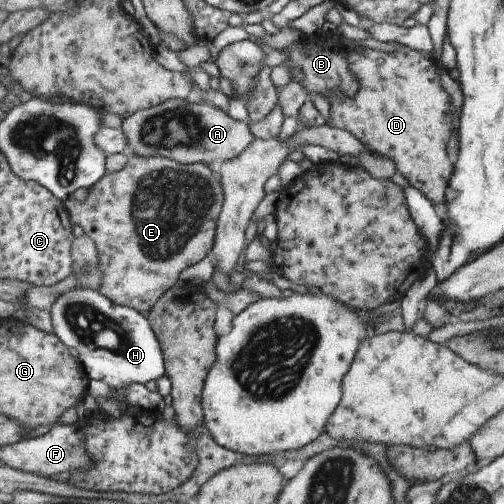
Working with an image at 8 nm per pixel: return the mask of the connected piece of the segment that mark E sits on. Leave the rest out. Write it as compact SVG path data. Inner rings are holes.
M151 156L129 158L123 169L108 173L100 183L88 190L84 202L65 201L71 224L79 225L84 234L97 244L103 270L101 294L117 306L128 306L137 312L152 312L163 295L177 284L179 274L203 260L214 250L215 239L224 207L224 186L208 164L184 165L176 160Z

